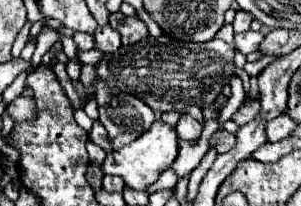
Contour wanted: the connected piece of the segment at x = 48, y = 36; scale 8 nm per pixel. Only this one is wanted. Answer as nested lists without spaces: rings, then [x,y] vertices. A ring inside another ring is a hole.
[[[47,26],[42,28],[38,35],[36,49],[31,59],[33,67],[38,67],[42,63],[43,55],[57,41],[59,41],[59,35],[55,30]]]

